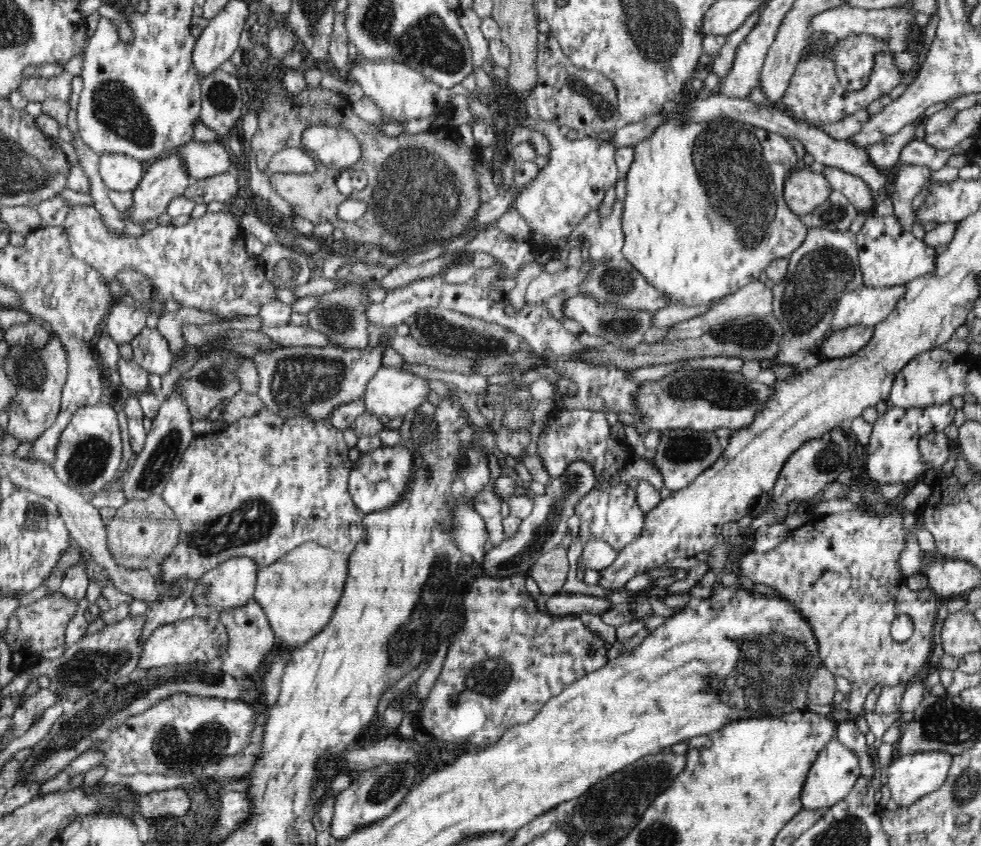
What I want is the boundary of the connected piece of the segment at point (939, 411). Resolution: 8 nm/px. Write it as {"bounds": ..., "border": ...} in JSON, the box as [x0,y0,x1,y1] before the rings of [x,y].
{"bounds":[865,404,956,486],"border":[[[948,404],[916,408],[888,407],[884,416],[872,424],[872,433],[866,455],[865,472],[879,486],[893,484],[914,484],[923,478],[933,466],[923,460],[919,441],[931,433],[942,433],[954,420],[956,408]]]}

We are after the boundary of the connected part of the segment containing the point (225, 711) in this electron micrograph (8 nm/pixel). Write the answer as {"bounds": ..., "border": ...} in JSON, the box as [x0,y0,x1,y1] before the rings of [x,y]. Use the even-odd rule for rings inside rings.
{"bounds":[37,693,258,797],"border":[[[188,693],[170,694],[155,706],[126,719],[122,726],[112,732],[106,744],[102,743],[100,750],[90,748],[71,760],[62,772],[41,784],[37,797],[56,792],[68,784],[72,777],[84,774],[96,765],[130,776],[138,772],[182,776],[194,772],[196,768],[206,768],[252,743],[256,716],[258,714],[250,704],[231,699]]]}

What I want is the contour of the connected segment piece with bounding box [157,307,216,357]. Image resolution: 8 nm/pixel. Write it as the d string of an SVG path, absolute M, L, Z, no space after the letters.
M181 307L179 310L172 312L164 311L158 320L157 329L169 342L169 349L172 351L173 356L179 357L185 345L181 326L186 323L198 325L215 324L216 315L210 313L210 311L189 309L186 307Z

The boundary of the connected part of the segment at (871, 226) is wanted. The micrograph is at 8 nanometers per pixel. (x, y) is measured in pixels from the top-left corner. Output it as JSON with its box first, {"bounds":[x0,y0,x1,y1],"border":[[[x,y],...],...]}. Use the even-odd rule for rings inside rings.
{"bounds":[856,214,936,288],"border":[[[873,214],[866,220],[864,226],[857,233],[856,246],[858,259],[862,269],[864,285],[876,288],[891,287],[892,285],[906,285],[911,280],[924,276],[924,274],[936,274],[936,250],[930,247],[926,241],[916,238],[912,231],[904,230],[895,216],[878,216]]]}

